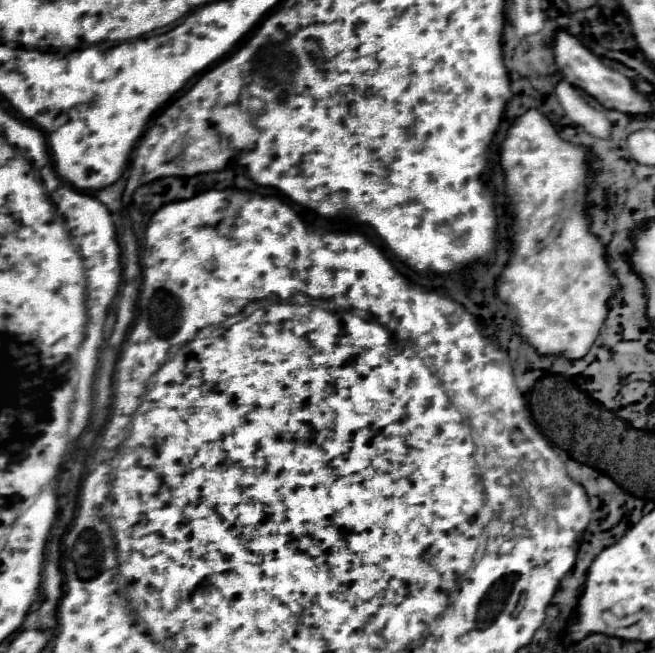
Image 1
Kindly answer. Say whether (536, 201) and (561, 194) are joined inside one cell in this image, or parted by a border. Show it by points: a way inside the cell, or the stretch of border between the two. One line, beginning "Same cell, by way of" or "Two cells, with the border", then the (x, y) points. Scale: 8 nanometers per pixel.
Same cell, by way of (547, 191)

